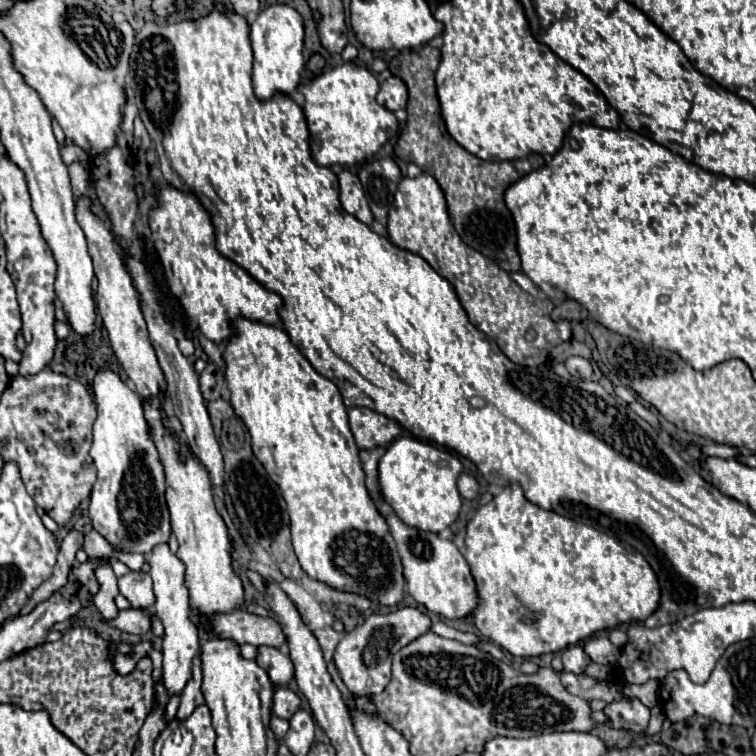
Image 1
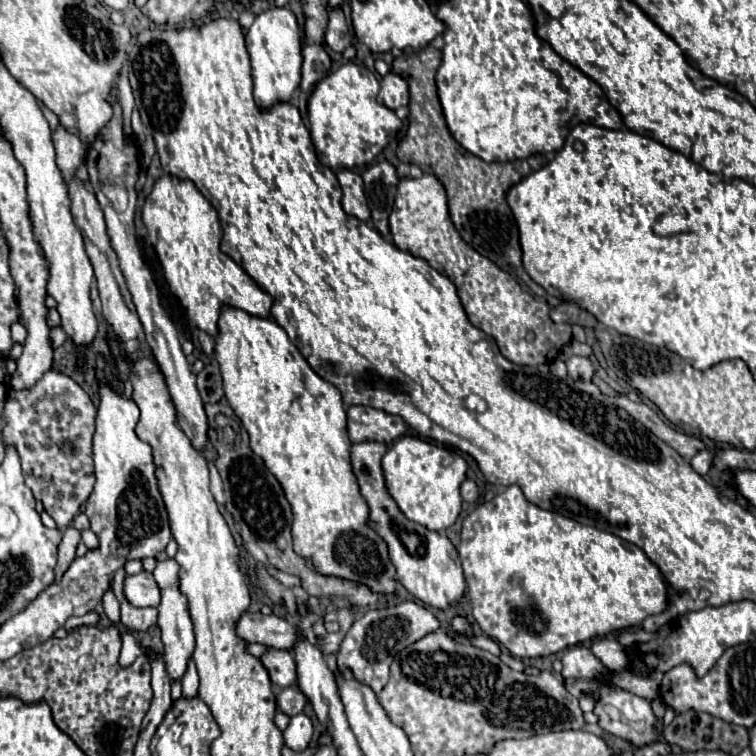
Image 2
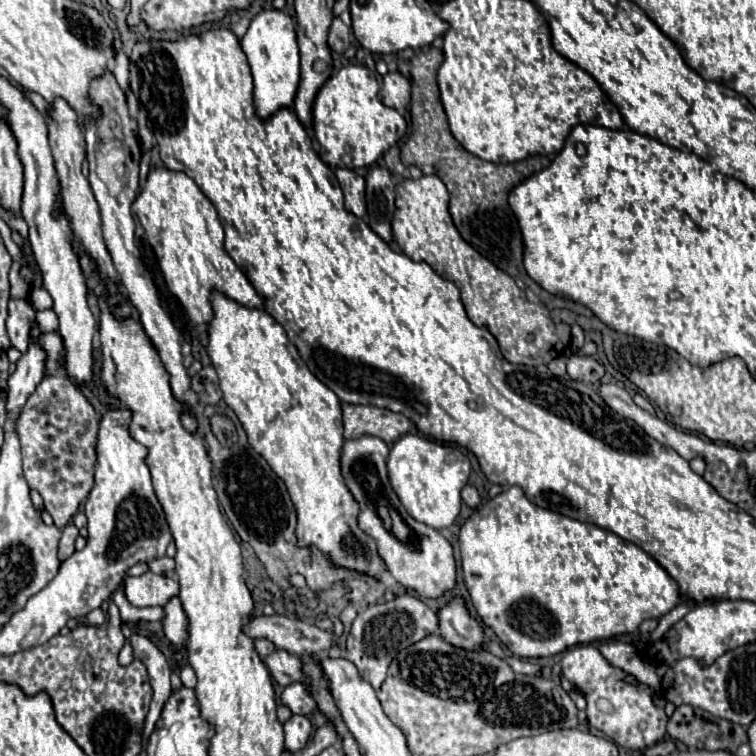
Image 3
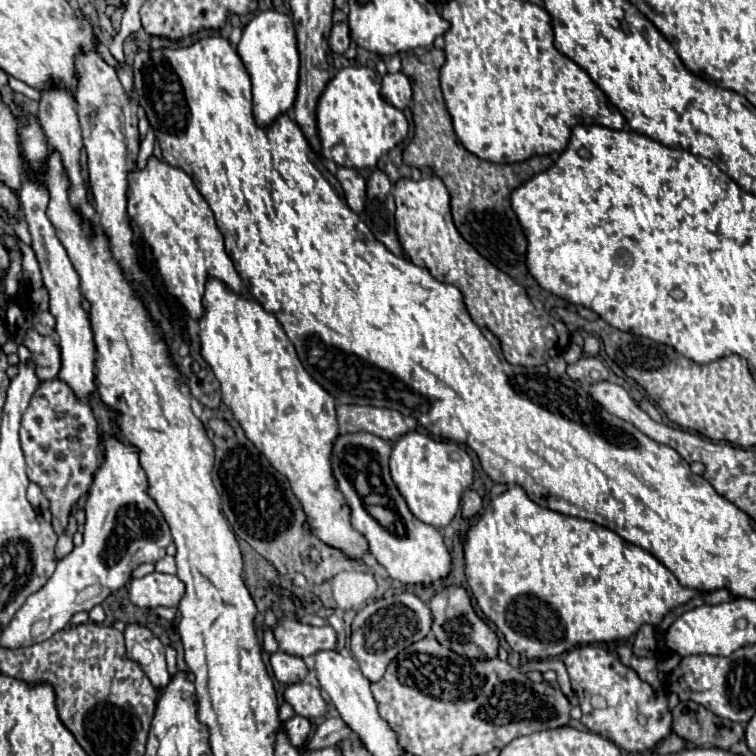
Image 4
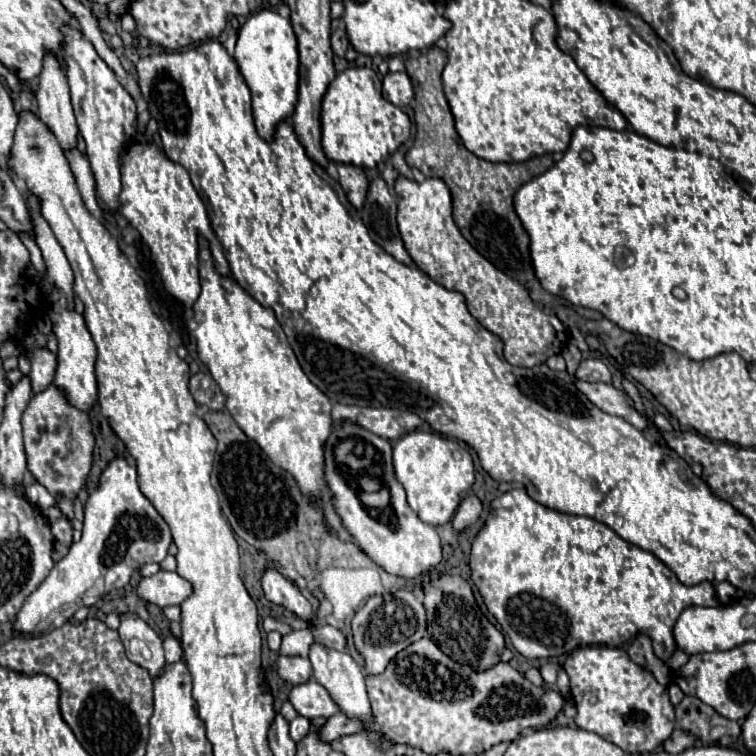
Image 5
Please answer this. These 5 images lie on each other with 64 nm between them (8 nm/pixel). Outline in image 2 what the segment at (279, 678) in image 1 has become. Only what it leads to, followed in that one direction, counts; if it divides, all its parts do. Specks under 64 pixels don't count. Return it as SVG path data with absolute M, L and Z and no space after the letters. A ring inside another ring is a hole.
M270 648L262 656L262 664L264 664L264 668L268 668L270 680L274 684L286 688L286 686L292 686L296 682L296 662L294 662L292 652Z

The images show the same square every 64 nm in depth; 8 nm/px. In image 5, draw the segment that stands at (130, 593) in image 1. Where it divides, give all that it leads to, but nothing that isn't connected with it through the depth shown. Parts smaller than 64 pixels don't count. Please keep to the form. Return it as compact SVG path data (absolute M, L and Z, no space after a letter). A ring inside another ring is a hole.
M160 570L150 578L142 578L136 586L140 600L152 602L160 608L182 604L192 594L192 584L178 576L178 572Z

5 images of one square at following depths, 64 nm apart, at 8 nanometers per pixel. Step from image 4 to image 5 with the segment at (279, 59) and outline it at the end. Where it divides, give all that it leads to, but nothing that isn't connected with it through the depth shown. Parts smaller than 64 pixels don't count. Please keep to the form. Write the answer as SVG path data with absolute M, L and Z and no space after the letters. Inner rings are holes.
M274 10L252 14L238 30L234 62L250 88L256 130L266 142L270 142L276 126L292 116L298 102L298 48L290 20L282 18Z

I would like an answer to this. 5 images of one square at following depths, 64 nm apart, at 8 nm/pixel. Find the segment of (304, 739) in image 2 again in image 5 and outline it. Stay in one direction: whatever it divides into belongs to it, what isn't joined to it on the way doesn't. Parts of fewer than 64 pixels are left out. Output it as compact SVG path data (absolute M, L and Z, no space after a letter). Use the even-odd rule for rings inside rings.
M298 716L290 722L290 736L294 742L300 742L308 734L308 730L310 730L310 720L304 716Z

